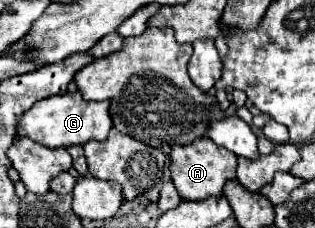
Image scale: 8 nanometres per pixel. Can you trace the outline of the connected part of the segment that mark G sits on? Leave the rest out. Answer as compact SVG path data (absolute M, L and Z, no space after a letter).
M67 92L61 96L45 98L33 104L33 108L29 108L25 116L21 116L21 120L17 122L17 138L33 138L33 142L47 148L61 148L61 146L67 148L75 144L83 146L87 140L105 140L113 126L109 116L109 104L111 104L109 100L85 102L79 92L75 94Z

